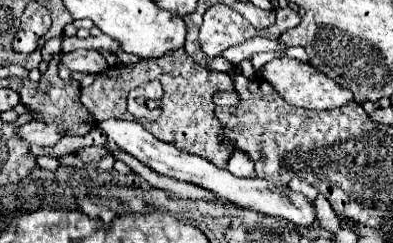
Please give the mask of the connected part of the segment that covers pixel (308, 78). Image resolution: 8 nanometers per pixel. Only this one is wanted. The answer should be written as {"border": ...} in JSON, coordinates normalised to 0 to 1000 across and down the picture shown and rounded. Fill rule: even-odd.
{"border":[[[702,235],[702,243],[682,251],[667,284],[667,325],[677,325],[707,374],[707,391],[718,391],[718,407],[728,424],[743,424],[743,432],[758,432],[774,449],[799,449],[799,457],[855,449],[901,407],[885,366],[865,358],[850,325],[814,300],[799,267],[743,243],[743,235]]]}

